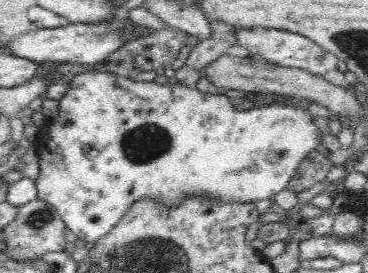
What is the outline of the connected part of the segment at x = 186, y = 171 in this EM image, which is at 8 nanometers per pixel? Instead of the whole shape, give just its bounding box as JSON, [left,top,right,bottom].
[34,72,327,243]

